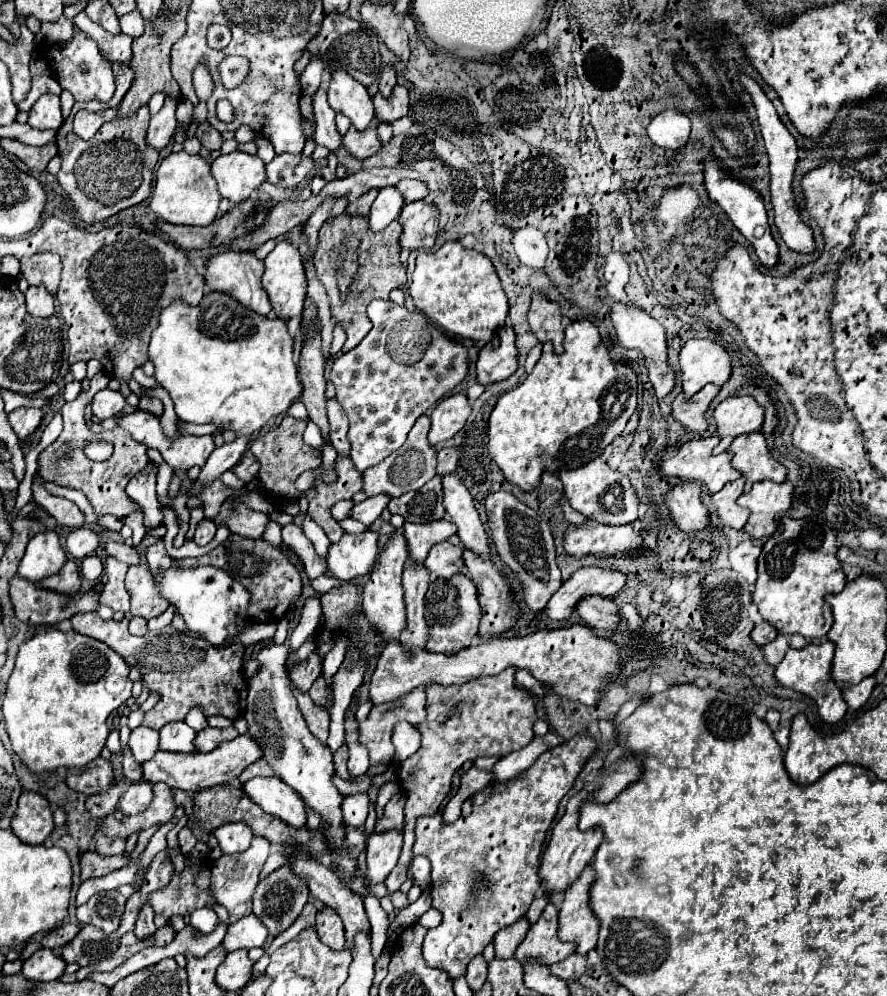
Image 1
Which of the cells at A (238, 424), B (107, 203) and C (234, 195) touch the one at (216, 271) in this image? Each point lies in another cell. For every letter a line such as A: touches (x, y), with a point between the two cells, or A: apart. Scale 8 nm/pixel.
A: touches (237, 300)
B: apart
C: apart

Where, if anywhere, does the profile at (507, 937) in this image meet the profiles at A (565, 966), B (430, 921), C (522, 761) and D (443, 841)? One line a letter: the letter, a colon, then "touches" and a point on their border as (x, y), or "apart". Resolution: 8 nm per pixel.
A: apart
B: apart
C: apart
D: touches (507, 926)

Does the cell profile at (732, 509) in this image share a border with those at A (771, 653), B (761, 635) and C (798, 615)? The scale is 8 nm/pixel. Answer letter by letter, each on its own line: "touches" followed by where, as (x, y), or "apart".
A: apart
B: apart
C: apart

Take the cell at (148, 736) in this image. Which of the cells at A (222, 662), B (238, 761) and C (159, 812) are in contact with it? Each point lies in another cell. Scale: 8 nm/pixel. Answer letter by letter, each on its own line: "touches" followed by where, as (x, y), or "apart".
A: touches (150, 728)
B: touches (151, 758)
C: apart

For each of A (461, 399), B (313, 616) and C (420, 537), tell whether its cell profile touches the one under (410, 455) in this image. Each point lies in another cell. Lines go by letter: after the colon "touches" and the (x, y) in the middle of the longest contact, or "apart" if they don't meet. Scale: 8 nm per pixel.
A: touches (428, 433)
B: apart
C: apart

